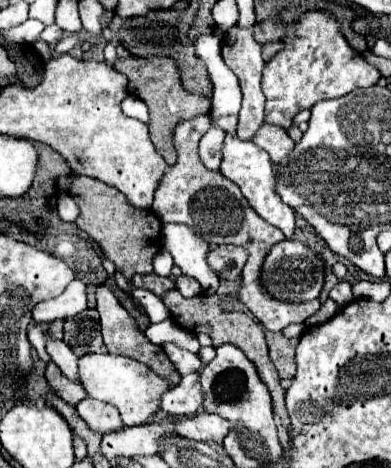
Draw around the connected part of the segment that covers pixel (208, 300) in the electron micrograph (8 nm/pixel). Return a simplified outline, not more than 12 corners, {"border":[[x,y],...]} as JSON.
{"border":[[162,295],[172,321],[202,331],[214,347],[238,345],[272,393],[290,429],[284,389],[270,365],[264,329],[228,307],[232,295]]}

